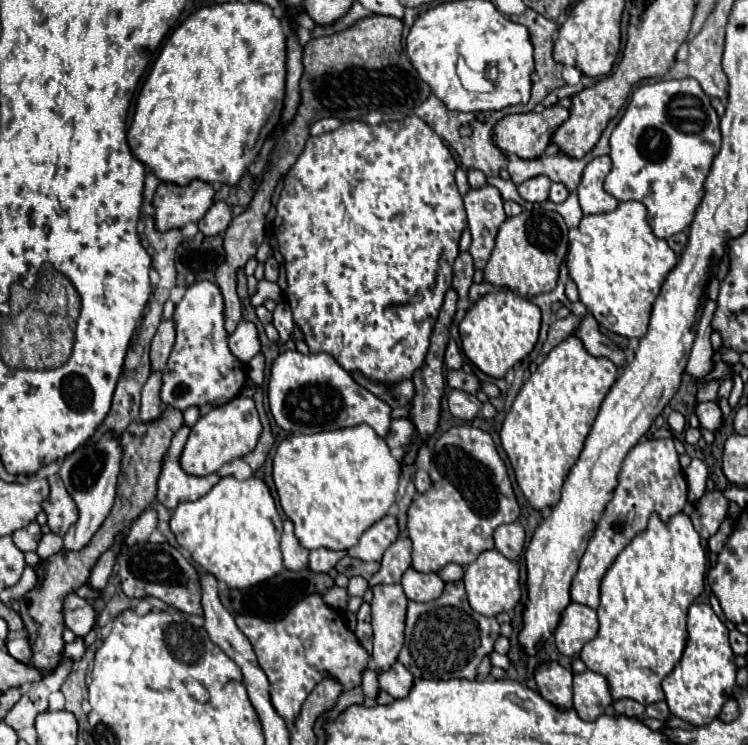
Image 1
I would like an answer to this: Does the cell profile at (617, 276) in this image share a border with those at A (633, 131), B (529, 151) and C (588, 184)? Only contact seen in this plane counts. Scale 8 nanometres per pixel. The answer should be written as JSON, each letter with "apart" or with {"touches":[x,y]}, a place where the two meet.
{"A":{"touches":[646,216]},"B":"apart","C":{"touches":[603,212]}}

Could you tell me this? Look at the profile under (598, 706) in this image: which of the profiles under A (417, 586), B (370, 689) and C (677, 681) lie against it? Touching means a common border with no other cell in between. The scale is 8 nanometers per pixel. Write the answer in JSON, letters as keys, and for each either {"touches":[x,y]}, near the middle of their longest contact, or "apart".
{"A":"apart","B":"apart","C":"apart"}

